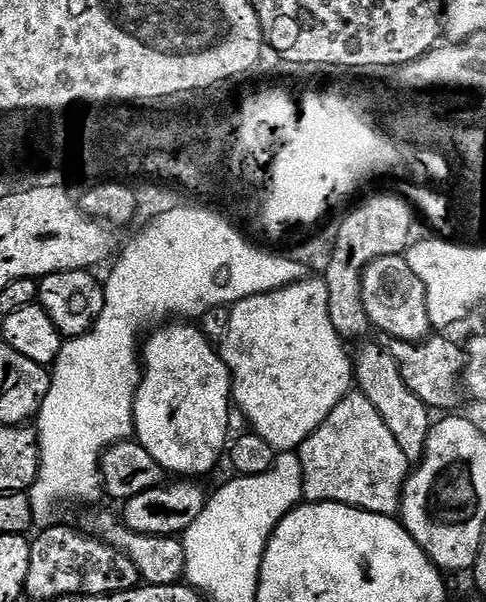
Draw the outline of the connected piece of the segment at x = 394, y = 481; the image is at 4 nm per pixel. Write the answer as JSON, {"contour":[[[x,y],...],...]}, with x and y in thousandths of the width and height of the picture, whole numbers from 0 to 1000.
{"contour":[[[722,650],[611,748],[621,772],[623,827],[640,836],[708,836],[780,855],[821,854],[825,819],[848,772],[805,724],[761,663]]]}

